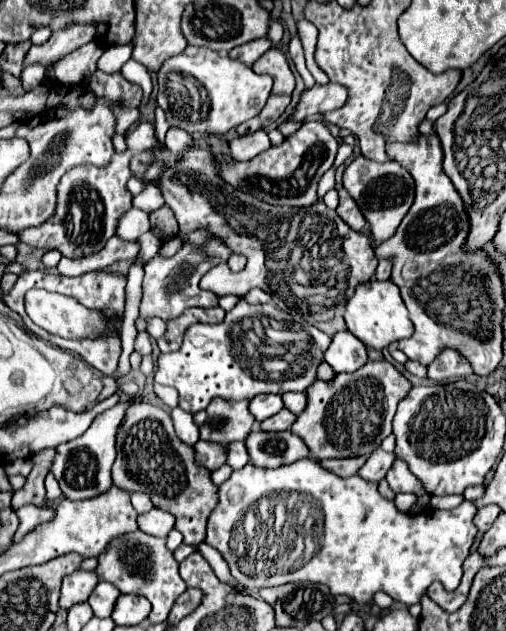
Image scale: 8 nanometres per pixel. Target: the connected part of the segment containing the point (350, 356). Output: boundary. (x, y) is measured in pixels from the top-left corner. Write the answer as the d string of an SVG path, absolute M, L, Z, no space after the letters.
M337 332L331 346L325 352L325 362L339 372L355 372L367 362L365 344L351 332Z

